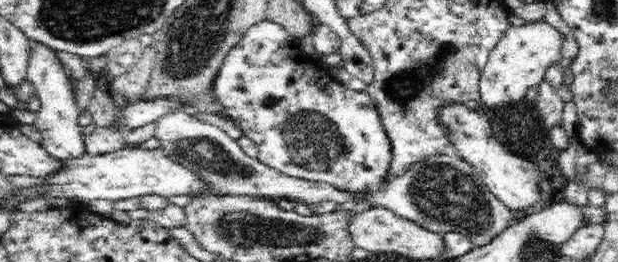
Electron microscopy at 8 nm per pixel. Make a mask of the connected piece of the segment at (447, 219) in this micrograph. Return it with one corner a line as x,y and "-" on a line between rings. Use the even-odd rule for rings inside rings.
452,151
425,155
423,159
412,164
409,168
399,171
397,175
392,175
390,186
387,186
386,190
383,190
382,193
369,194
367,197
358,195
355,199
338,203
337,211
347,210
353,212
357,209
371,209
373,206
383,206
401,217
418,223
425,229
440,233
441,235
447,232
459,232
461,235
468,237
475,246
489,243
505,227
509,227
509,221
511,221
511,211
507,209
507,204
503,203
486,183
483,183
483,180
476,174
475,169
469,163
457,157

